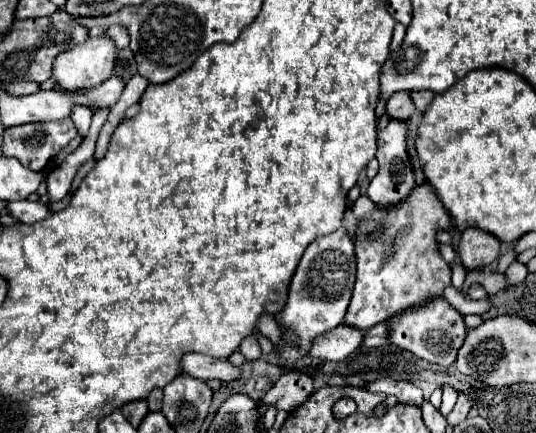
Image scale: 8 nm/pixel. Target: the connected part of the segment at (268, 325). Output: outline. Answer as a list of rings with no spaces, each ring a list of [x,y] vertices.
[[[263,317],[261,321],[259,321],[259,329],[261,329],[261,335],[265,335],[267,339],[271,339],[271,343],[279,343],[281,341],[281,331],[279,331],[279,327],[277,327],[277,323],[271,319],[271,317]]]

